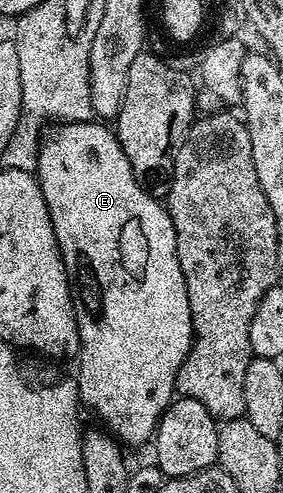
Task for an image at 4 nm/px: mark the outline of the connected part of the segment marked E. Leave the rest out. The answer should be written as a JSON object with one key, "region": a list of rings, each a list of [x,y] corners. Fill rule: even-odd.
{"region":[[[97,120],[62,122],[54,125],[52,127],[54,130],[50,134],[48,131],[40,139],[37,148],[37,169],[35,173],[37,183],[41,185],[43,200],[47,200],[47,212],[51,216],[51,224],[55,228],[55,240],[59,244],[59,252],[63,256],[63,264],[69,277],[69,287],[73,293],[73,311],[77,317],[79,340],[81,341],[79,351],[81,363],[78,364],[77,371],[75,371],[80,405],[86,411],[89,409],[102,422],[100,425],[119,443],[126,447],[128,445],[141,446],[148,438],[150,441],[156,435],[157,421],[160,420],[175,397],[177,373],[187,356],[187,352],[193,347],[193,321],[191,320],[191,308],[187,300],[187,284],[183,276],[183,268],[179,268],[175,228],[171,224],[169,211],[135,180],[135,172],[131,172],[131,164],[119,144],[116,133],[110,127],[108,130],[105,126],[108,125]]]}

